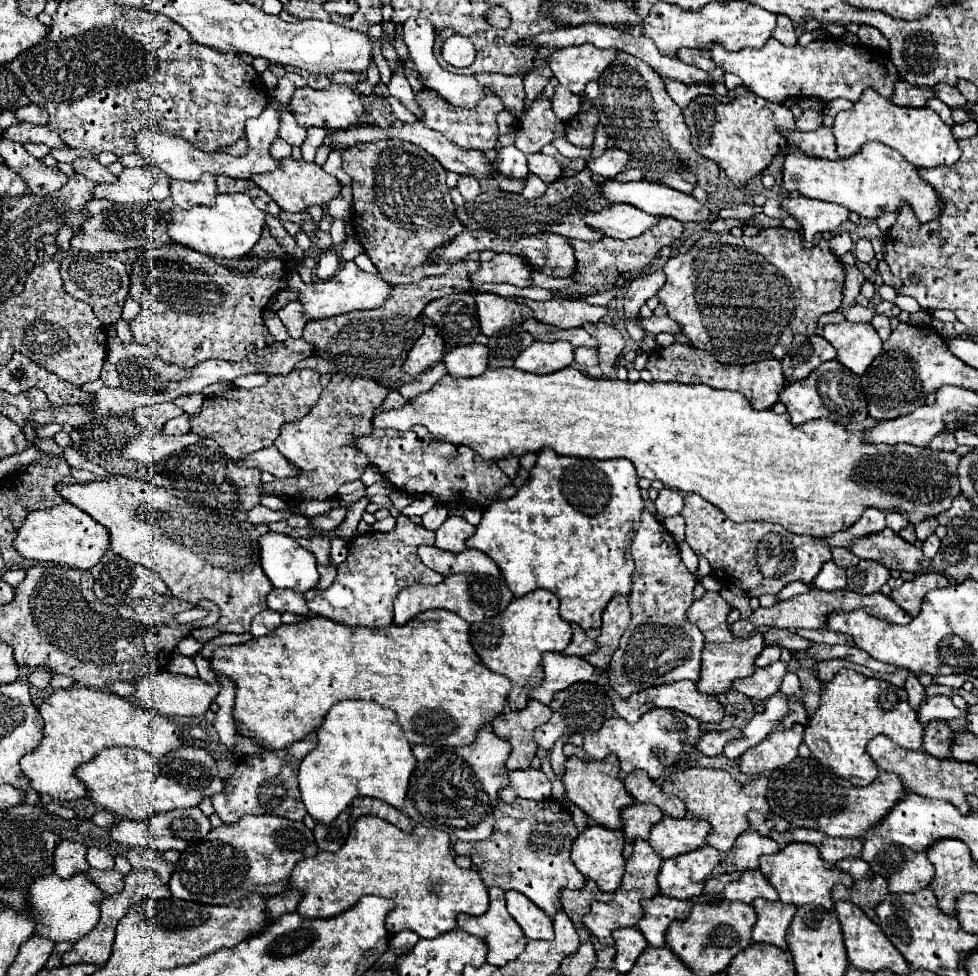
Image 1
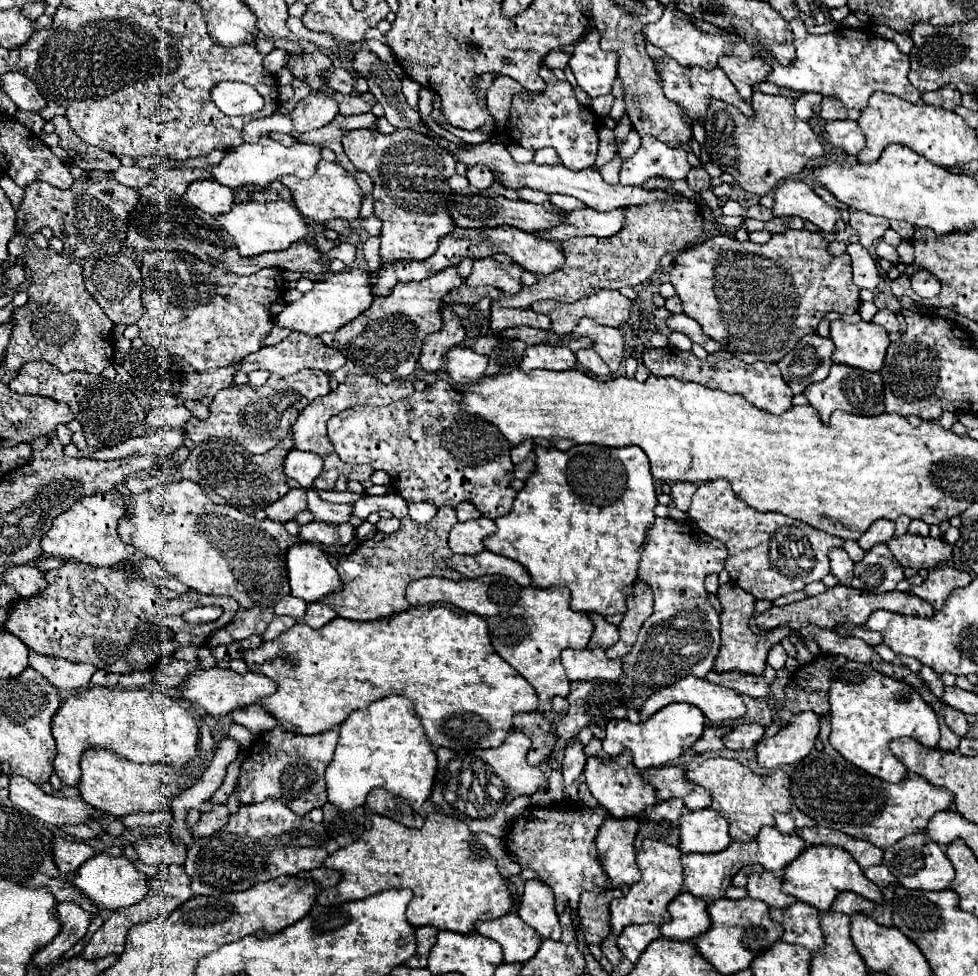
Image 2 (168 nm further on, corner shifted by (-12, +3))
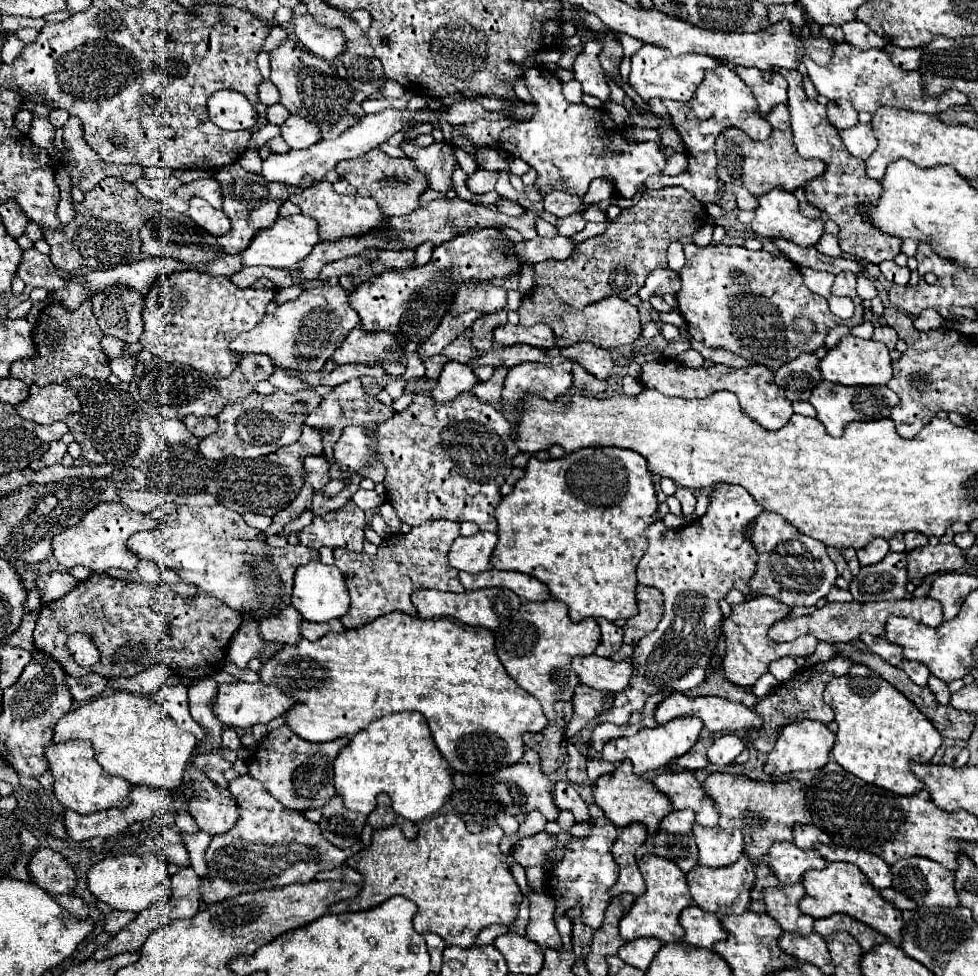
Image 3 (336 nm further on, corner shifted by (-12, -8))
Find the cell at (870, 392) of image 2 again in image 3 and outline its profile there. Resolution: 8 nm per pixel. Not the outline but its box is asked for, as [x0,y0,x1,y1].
[809,381,899,437]

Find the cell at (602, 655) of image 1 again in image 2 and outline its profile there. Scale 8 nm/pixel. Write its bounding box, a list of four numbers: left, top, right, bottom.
[605,578,653,658]

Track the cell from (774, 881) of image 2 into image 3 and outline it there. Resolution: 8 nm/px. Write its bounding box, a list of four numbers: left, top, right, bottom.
[763,883,813,935]

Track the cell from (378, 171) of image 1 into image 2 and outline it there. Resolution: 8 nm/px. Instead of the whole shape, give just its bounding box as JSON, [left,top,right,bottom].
[343,128,455,264]

